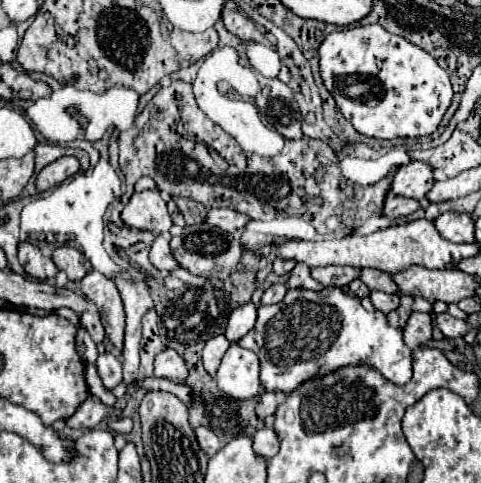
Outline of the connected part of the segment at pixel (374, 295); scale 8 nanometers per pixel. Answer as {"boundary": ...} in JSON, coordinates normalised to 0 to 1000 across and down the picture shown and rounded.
{"boundary":[[[771,602],[767,619],[780,631],[780,640],[788,640],[796,648],[809,648],[809,644],[825,640],[825,631],[830,631],[830,615],[825,611],[809,611],[809,607],[796,607],[796,602]]]}

